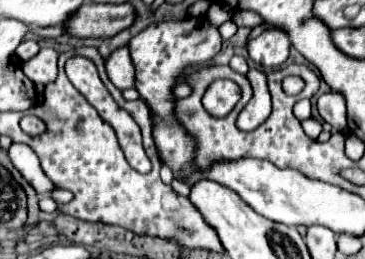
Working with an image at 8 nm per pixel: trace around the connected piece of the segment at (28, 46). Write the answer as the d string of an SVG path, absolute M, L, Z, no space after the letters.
M25 39L19 47L17 47L17 57L21 59L21 61L29 61L33 55L37 55L39 53L39 45L37 45L37 41L31 41L31 39Z

